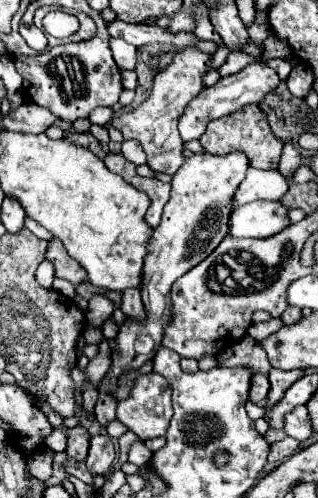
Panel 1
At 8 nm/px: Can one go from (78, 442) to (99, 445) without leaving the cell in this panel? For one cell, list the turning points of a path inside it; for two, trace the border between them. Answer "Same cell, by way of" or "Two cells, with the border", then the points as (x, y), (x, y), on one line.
Two cells, with the border (85, 462), (85, 457), (87, 457), (87, 453), (89, 450), (91, 436)

